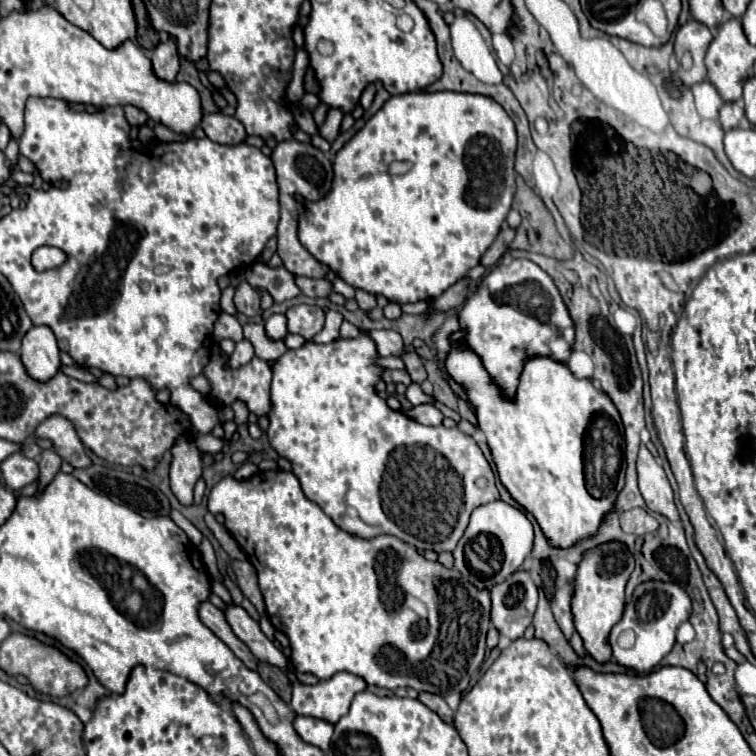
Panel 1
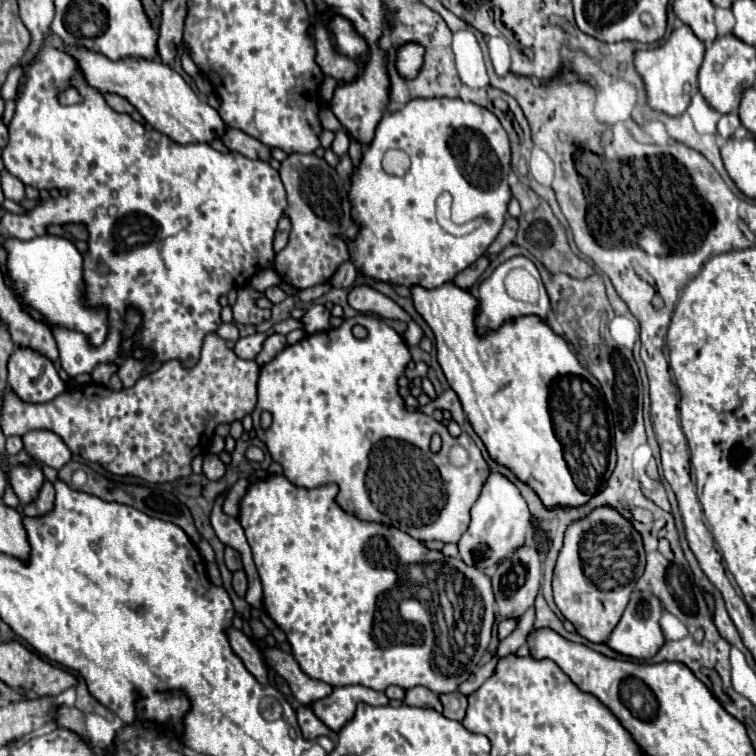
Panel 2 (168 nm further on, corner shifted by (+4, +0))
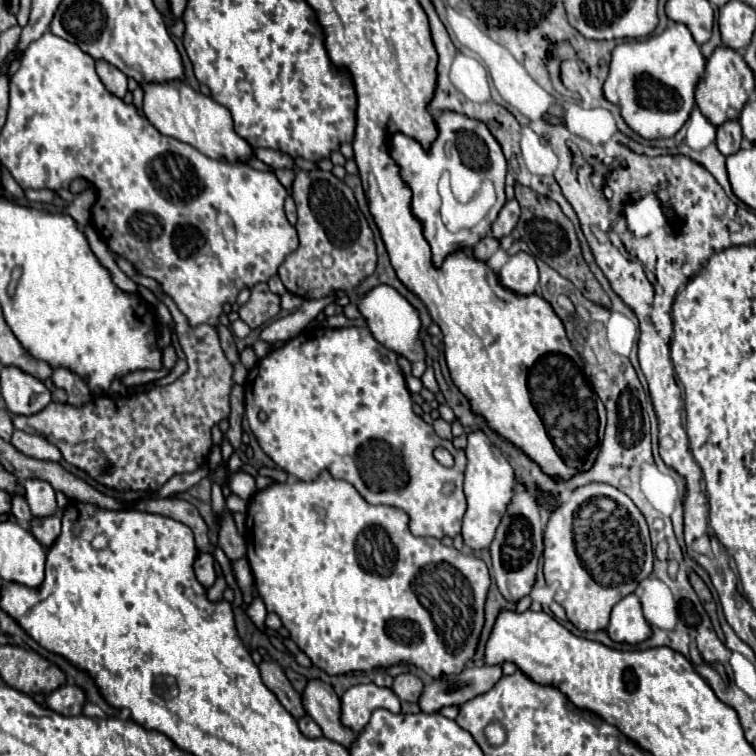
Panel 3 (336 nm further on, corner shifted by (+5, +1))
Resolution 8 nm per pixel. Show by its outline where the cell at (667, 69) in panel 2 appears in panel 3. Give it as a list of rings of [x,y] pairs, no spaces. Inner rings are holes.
[[[682,23],[666,27],[660,35],[618,43],[612,51],[608,77],[604,81],[604,99],[620,107],[626,125],[646,141],[674,137],[686,123],[696,99],[696,85],[704,75],[704,57],[690,31]]]

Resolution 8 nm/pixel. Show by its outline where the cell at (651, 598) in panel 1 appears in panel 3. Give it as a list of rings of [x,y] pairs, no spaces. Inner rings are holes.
[[[634,593],[626,595],[620,603],[616,603],[606,631],[614,641],[630,645],[650,637],[650,625],[646,623],[642,615],[642,605],[638,603],[638,597]]]

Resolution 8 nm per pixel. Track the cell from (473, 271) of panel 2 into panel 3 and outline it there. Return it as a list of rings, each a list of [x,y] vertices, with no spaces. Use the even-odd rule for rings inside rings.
[[[490,231],[486,233],[486,237],[482,237],[476,247],[474,247],[474,255],[482,261],[488,261],[496,251],[500,249],[500,239],[496,239]]]

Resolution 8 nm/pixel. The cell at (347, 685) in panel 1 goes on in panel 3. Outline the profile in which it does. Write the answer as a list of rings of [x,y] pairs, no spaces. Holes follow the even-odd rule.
[[[374,683],[354,685],[342,697],[342,723],[354,733],[362,733],[374,709],[380,707],[400,713],[400,699],[388,687],[378,687]]]

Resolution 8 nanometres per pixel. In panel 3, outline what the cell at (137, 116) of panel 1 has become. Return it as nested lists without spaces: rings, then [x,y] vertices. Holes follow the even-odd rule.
[[[98,59],[96,61],[96,71],[98,71],[98,77],[102,79],[102,83],[118,97],[124,97],[126,91],[128,91],[128,77],[116,69],[114,65],[110,65],[108,61],[102,61]]]

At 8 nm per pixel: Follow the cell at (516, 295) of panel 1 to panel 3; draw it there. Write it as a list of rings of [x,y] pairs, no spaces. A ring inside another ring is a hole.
[[[518,251],[500,269],[500,279],[502,279],[504,287],[508,287],[520,295],[534,293],[536,285],[538,285],[538,267],[534,263],[534,257],[524,251]]]

